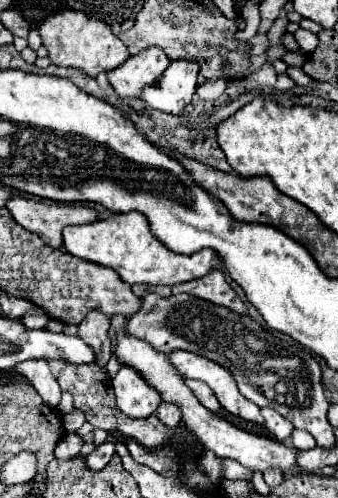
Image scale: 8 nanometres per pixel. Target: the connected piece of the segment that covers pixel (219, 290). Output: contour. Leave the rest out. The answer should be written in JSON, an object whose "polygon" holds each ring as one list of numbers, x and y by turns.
{"polygon":[[213,269,213,273,209,273,207,277,199,277,197,281,187,281,185,285,173,285,173,293,189,293,205,301,211,301,215,305,223,305,231,311,237,311,243,315,247,313,245,303,225,281,225,275,217,269]]}

